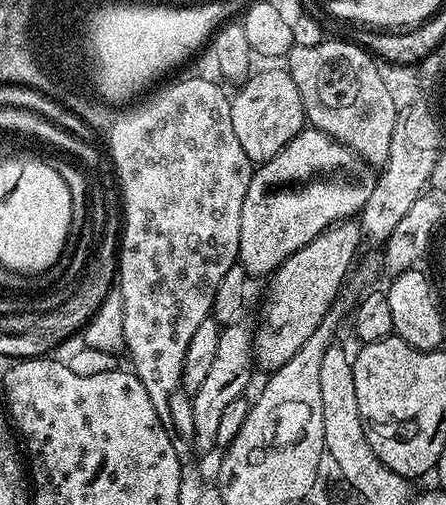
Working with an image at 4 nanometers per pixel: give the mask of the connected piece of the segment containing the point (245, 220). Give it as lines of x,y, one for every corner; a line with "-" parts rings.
311,126
303,127
302,132
296,134
296,138
292,138
292,142
288,142
288,146
284,146
284,150
280,150
280,154
276,154
276,158
259,164
254,169
252,182
248,182
248,194
244,194
244,210
240,210
240,250
238,251
238,263
241,264
242,269
250,273
251,277
269,277
289,259
292,254
296,254
296,250
308,246
308,242
312,242
312,238
319,236
319,234
330,227
331,224
337,224
341,221
357,217
372,194
375,179
375,169
363,161
353,150
346,148
340,141
334,140
333,137
328,134
322,133
318,128

